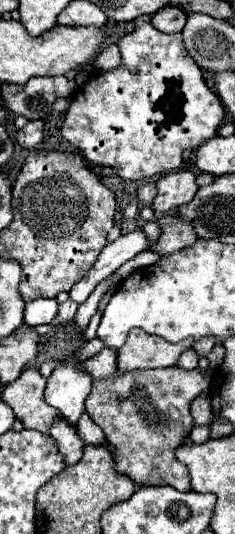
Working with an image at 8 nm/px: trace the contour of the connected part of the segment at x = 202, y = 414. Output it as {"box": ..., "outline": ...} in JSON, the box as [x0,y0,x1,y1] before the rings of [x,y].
{"box":[191,394,211,424],"outline":[[[199,394],[191,402],[191,416],[195,424],[209,424],[211,422],[211,398],[207,394]]]}

